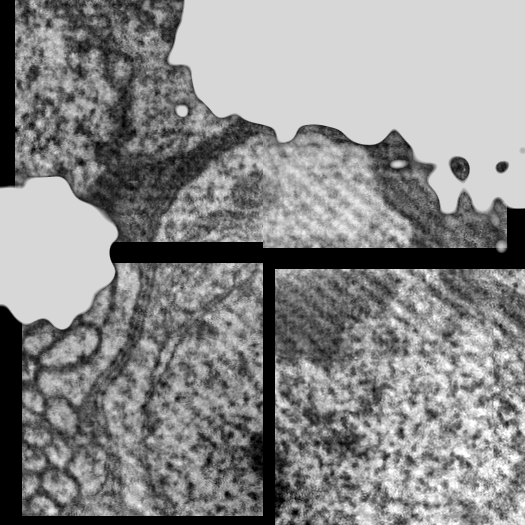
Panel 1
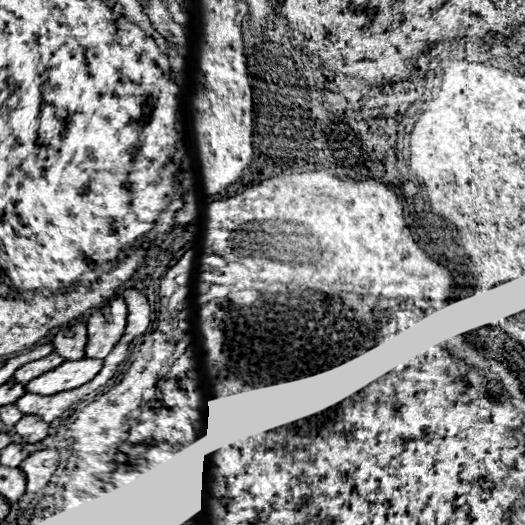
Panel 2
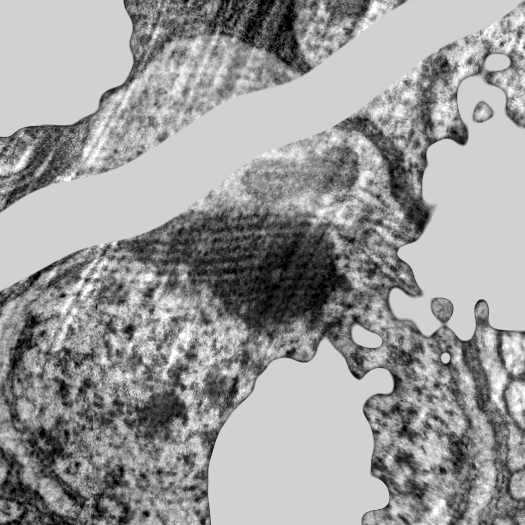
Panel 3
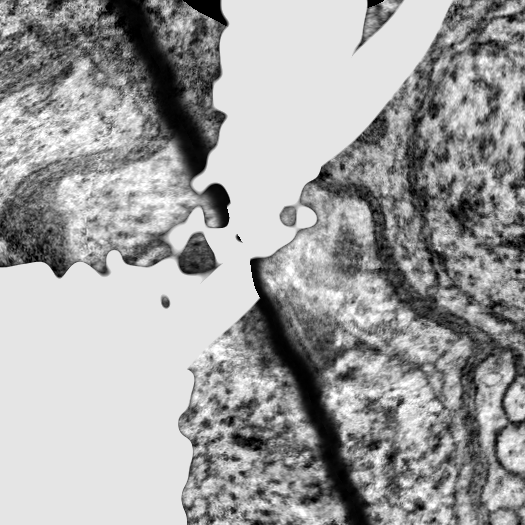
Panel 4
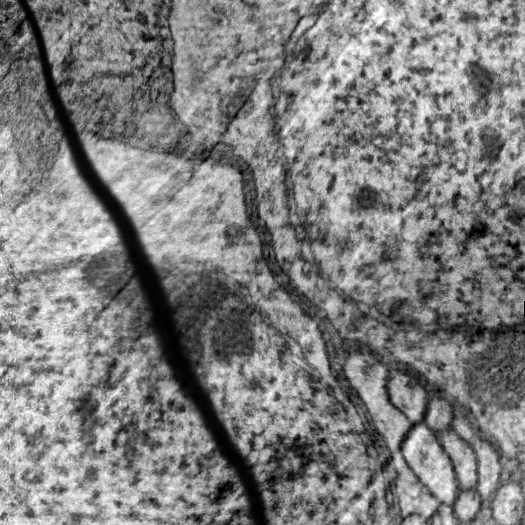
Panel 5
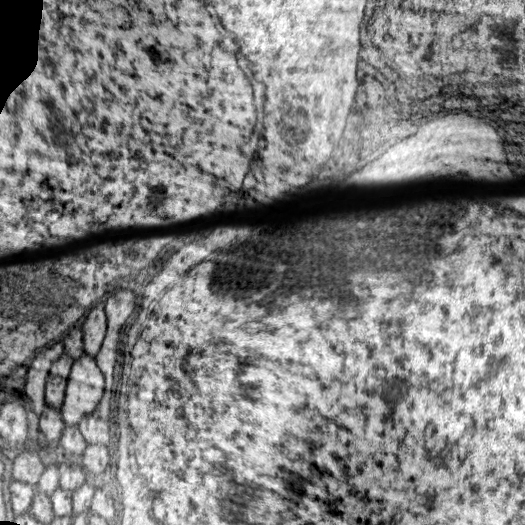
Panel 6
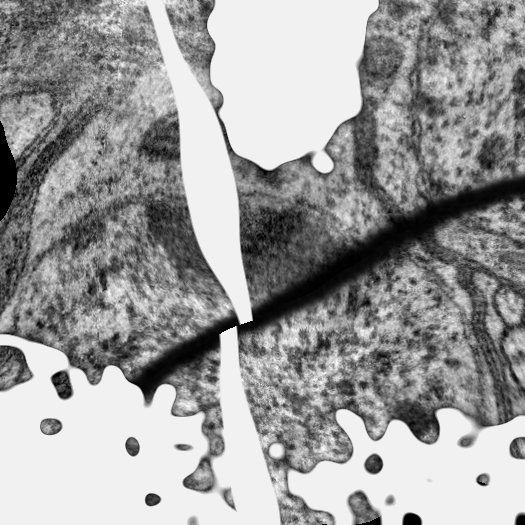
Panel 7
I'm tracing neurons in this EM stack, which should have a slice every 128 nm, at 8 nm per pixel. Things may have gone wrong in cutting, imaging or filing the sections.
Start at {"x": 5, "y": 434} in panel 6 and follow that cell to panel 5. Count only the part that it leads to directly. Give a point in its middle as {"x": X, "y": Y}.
{"x": 508, "y": 508}

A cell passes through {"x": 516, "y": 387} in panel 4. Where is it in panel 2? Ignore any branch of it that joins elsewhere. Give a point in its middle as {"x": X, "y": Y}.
{"x": 107, "y": 324}

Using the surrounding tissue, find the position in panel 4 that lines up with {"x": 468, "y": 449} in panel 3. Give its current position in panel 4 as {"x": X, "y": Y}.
{"x": 453, "y": 485}

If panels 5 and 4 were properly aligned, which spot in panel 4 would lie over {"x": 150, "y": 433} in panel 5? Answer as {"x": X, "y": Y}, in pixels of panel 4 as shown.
{"x": 241, "y": 435}

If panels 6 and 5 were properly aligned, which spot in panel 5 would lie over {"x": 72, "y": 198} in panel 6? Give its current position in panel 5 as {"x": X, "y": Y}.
{"x": 465, "y": 222}

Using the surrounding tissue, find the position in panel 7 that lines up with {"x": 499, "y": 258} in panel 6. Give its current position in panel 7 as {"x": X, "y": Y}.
{"x": 121, "y": 264}

